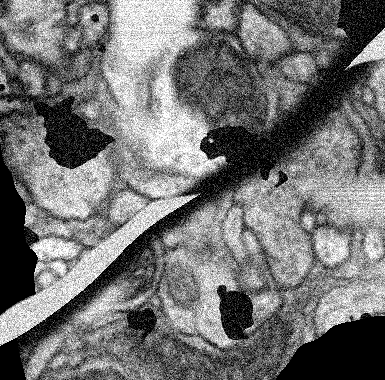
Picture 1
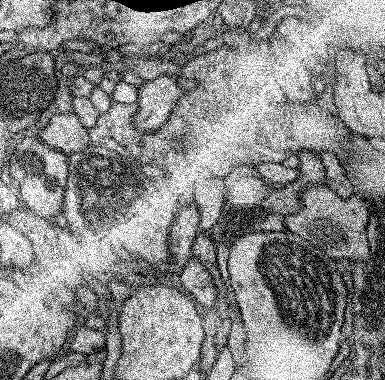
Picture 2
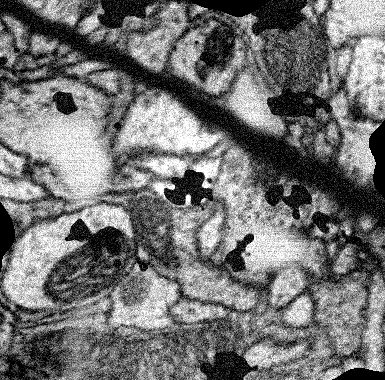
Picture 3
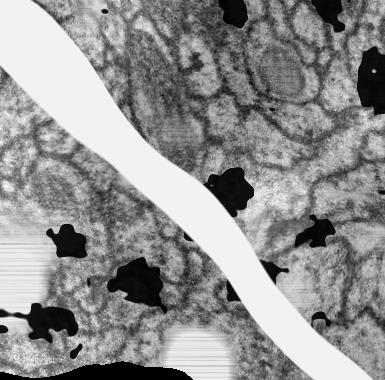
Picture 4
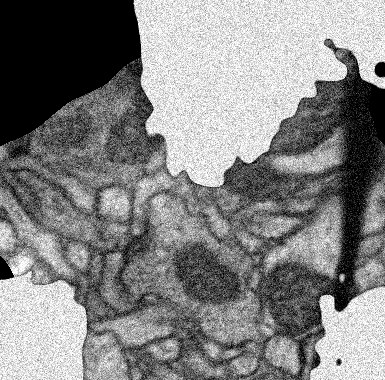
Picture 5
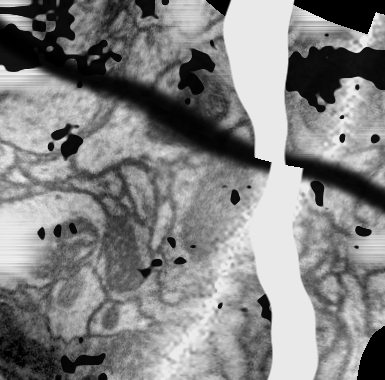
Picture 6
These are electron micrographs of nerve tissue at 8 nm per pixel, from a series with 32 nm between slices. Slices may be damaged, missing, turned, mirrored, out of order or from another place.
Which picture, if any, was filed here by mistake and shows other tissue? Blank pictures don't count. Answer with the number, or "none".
4

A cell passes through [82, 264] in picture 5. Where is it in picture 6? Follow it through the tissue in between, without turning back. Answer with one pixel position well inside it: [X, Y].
[330, 288]

